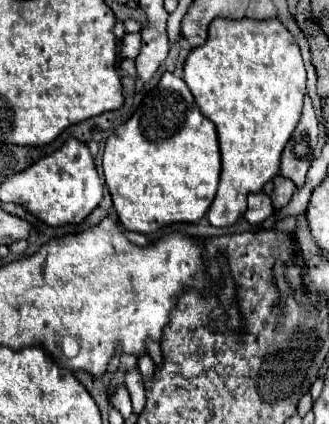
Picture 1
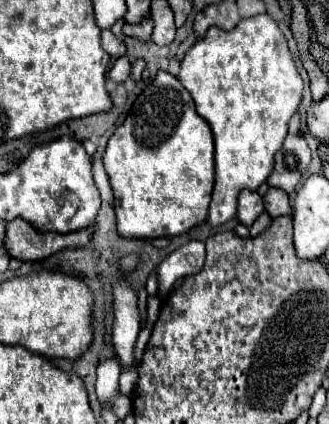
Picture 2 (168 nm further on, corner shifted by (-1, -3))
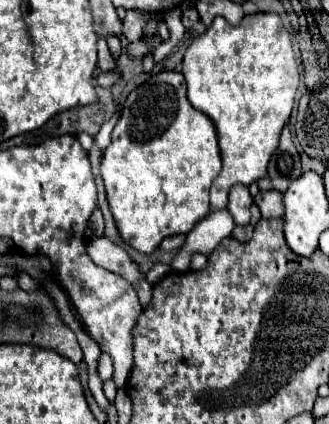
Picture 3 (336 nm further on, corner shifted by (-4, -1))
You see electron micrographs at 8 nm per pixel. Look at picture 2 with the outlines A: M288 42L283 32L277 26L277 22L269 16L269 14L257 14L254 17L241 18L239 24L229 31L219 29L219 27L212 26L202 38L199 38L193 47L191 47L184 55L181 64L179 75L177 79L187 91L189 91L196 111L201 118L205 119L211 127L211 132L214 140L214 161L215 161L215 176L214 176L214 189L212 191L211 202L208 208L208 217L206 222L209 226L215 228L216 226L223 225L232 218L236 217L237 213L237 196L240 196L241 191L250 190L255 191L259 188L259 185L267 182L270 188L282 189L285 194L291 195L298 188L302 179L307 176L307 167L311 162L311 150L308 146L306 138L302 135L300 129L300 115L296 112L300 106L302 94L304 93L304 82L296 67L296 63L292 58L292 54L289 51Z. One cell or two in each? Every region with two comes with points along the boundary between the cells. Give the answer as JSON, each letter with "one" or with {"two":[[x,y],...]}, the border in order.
{"A":{"two":[[296,113],[287,122],[286,134],[281,147],[274,154],[273,168],[266,181]]}}

